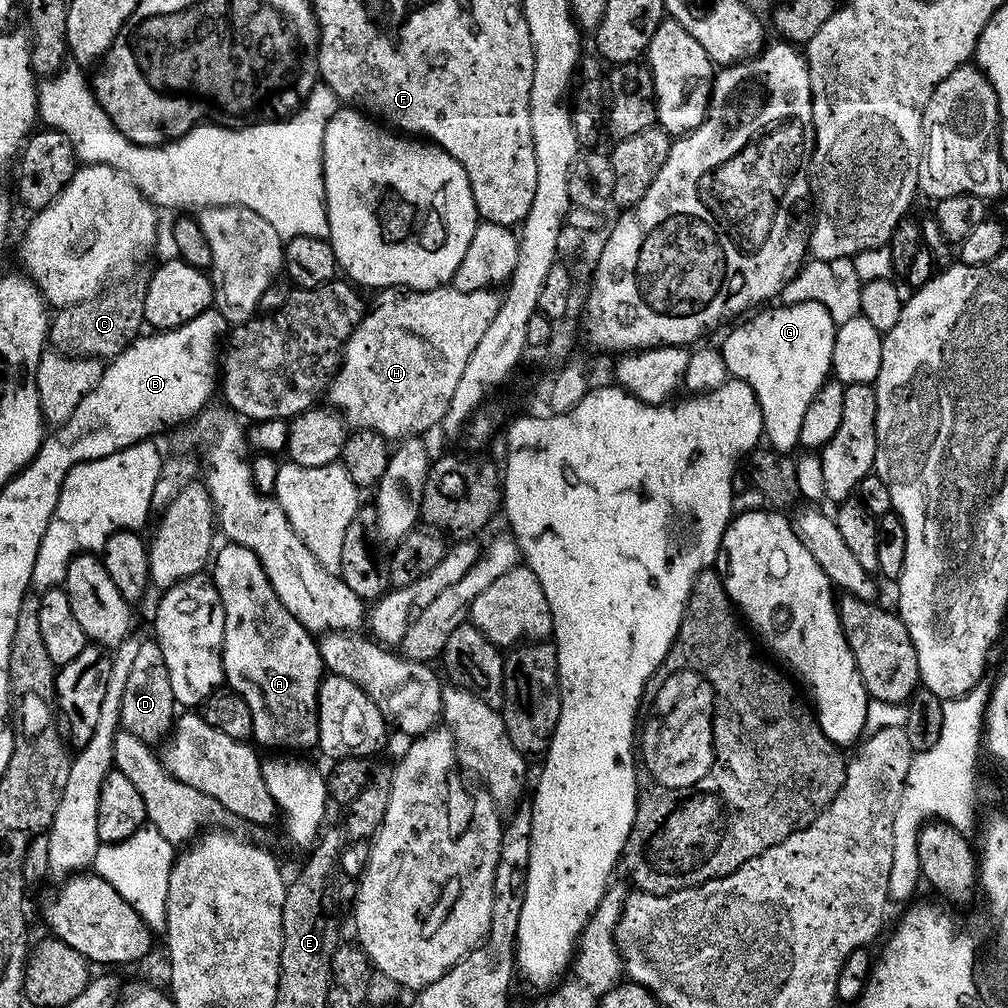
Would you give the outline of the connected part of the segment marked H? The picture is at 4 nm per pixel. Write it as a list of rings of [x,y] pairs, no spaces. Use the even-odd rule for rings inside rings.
[[[441,286],[439,288],[426,288],[423,290],[412,290],[407,294],[397,294],[392,290],[384,290],[379,293],[380,296],[376,300],[376,305],[371,305],[370,310],[365,311],[364,317],[358,322],[357,328],[350,334],[348,340],[343,346],[343,353],[340,358],[340,367],[336,371],[331,384],[326,391],[326,400],[335,411],[344,417],[345,421],[352,428],[369,428],[370,430],[378,430],[378,434],[387,436],[389,441],[396,442],[401,438],[416,438],[427,428],[432,428],[441,423],[446,414],[446,410],[450,406],[450,398],[454,398],[454,390],[458,386],[458,378],[462,378],[462,369],[465,368],[466,362],[470,358],[470,354],[474,351],[474,346],[478,346],[478,342],[482,339],[482,333],[486,330],[486,326],[490,326],[490,322],[494,322],[494,314],[498,314],[501,293],[496,290],[480,288],[474,292],[463,292],[455,286]]]

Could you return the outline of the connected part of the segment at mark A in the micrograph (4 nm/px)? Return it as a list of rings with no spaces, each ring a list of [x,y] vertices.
[[[231,542],[223,546],[225,548],[215,549],[214,559],[210,564],[210,579],[216,585],[224,611],[222,655],[227,687],[237,692],[246,702],[246,706],[250,706],[251,739],[257,745],[265,744],[268,750],[315,749],[320,743],[318,738],[318,690],[320,681],[326,675],[317,637],[305,629],[303,624],[286,610],[286,606],[278,598],[254,550]]]

